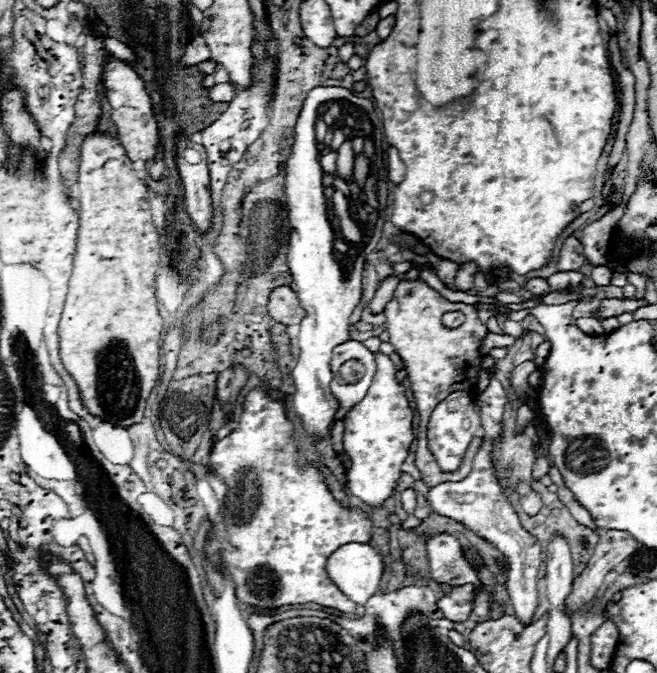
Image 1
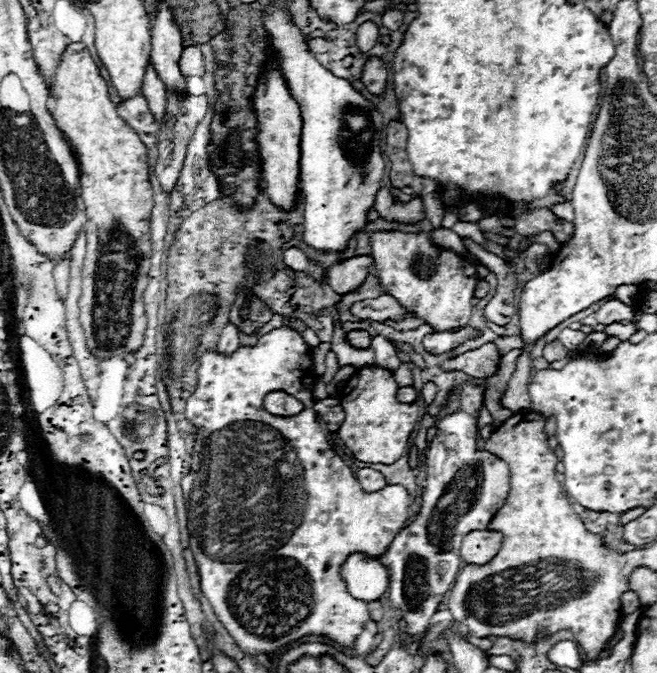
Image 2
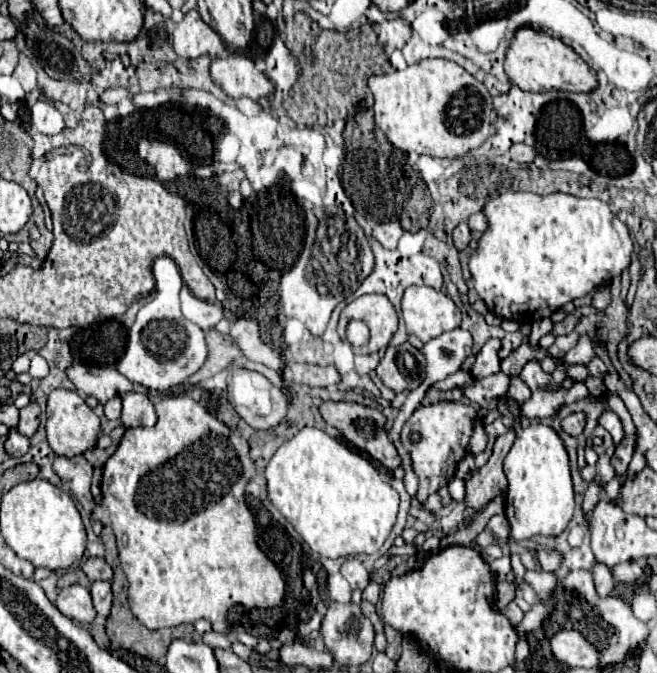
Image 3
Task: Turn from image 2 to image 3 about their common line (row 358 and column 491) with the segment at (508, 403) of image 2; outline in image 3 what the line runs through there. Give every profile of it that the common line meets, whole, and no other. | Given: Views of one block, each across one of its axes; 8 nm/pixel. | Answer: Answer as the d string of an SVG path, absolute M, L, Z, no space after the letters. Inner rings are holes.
M504 514L500 516L492 516L488 522L488 528L500 538L500 540L508 540L508 520Z

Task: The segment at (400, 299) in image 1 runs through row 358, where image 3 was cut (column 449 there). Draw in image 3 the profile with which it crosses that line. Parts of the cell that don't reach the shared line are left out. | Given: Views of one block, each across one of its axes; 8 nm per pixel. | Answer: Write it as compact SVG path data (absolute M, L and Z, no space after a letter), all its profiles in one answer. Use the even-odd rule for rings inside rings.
M440 402L434 406L418 406L402 426L400 440L402 446L408 450L412 468L418 476L416 498L422 504L432 492L440 490L454 478L458 462L468 452L468 440L474 430L474 418L476 418L476 410L464 402Z

